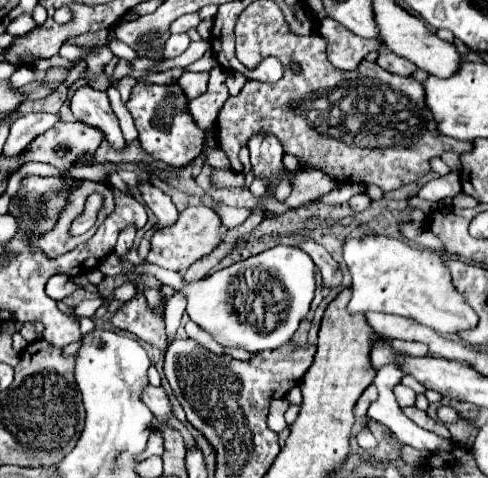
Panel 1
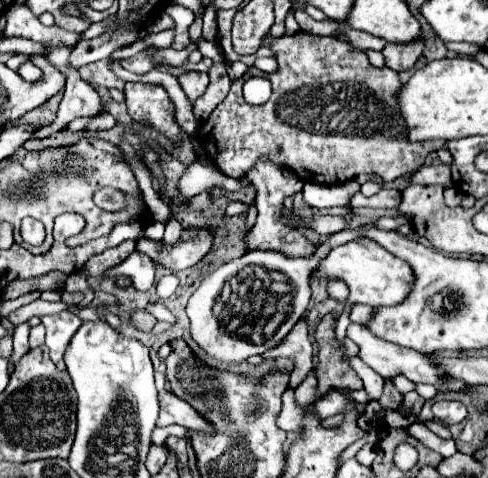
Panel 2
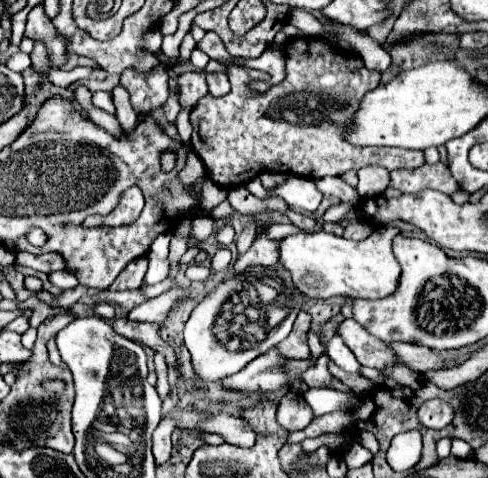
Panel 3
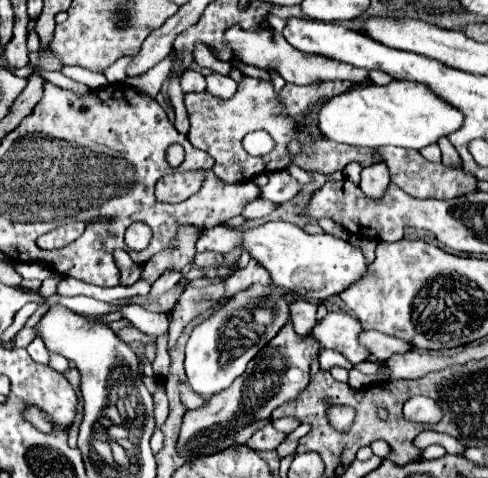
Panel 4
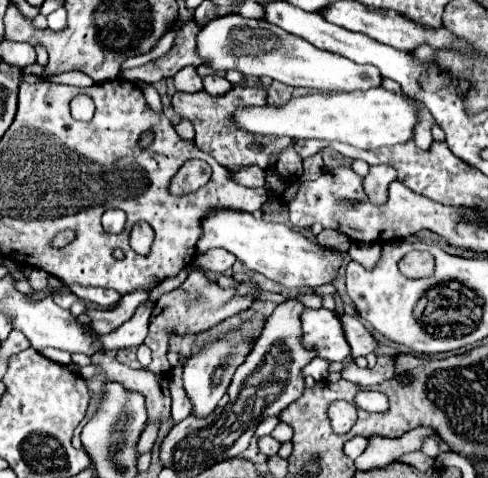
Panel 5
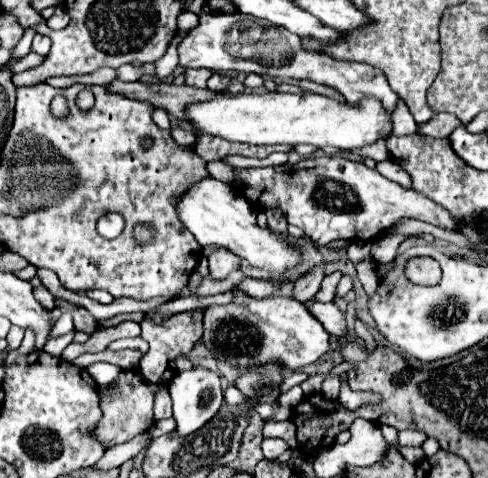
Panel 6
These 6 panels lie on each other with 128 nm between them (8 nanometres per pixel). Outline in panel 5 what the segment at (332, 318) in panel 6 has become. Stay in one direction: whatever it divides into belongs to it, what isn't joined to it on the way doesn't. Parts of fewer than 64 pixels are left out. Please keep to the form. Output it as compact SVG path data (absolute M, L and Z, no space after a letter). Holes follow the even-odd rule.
M340 314L340 320L344 324L344 330L346 330L346 336L348 336L348 344L352 348L352 358L368 356L370 352L378 350L378 340L372 336L370 330L366 330L362 326L362 322L358 318L348 316L348 314Z

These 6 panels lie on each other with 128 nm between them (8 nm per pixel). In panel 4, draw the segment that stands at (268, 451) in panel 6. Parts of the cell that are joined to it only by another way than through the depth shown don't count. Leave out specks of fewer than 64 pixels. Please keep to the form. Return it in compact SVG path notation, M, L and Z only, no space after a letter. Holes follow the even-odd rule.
M266 424L262 430L256 430L252 434L252 438L246 442L246 446L252 450L258 450L258 452L260 450L274 450L284 442L284 438L286 438L284 432L274 430L272 424Z

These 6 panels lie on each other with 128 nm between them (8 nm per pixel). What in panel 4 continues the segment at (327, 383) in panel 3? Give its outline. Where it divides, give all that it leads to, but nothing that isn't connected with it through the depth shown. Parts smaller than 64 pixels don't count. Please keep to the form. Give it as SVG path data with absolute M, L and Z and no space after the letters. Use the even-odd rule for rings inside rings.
M288 322L276 338L268 342L266 348L260 350L260 356L248 364L242 376L238 376L232 386L218 392L216 396L208 396L206 404L196 410L188 410L184 414L178 450L186 462L194 460L194 456L206 456L212 452L220 452L234 444L232 434L242 430L244 426L270 418L272 410L280 404L294 400L300 390L310 382L310 358L318 352L318 342L314 338L296 336L292 322Z

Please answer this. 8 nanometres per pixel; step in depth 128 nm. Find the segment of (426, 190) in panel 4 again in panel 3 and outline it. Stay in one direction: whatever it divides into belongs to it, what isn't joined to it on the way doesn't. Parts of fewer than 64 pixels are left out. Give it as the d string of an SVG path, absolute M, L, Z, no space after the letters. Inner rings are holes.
M444 162L424 164L414 170L394 170L390 186L400 192L420 192L426 188L434 188L444 194L452 194L460 190L460 186L456 184L456 180L452 180L452 174L448 172L448 166Z

